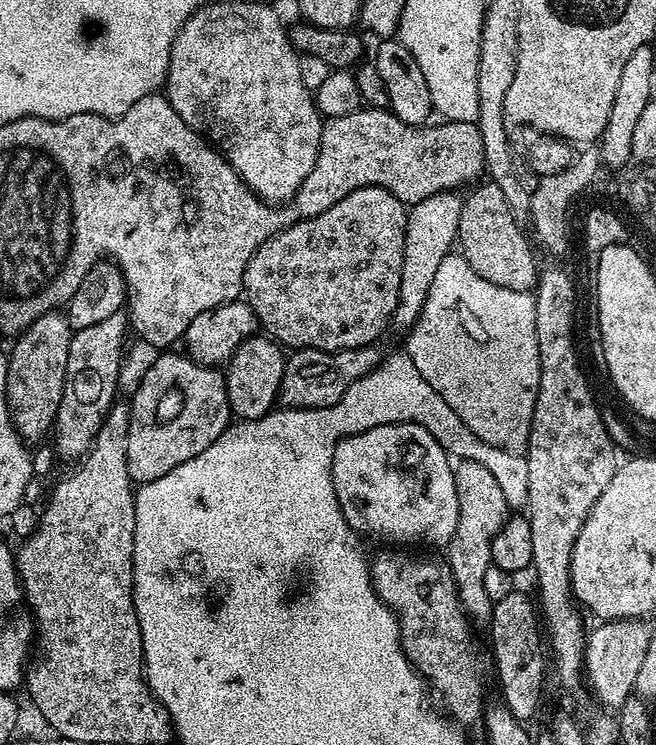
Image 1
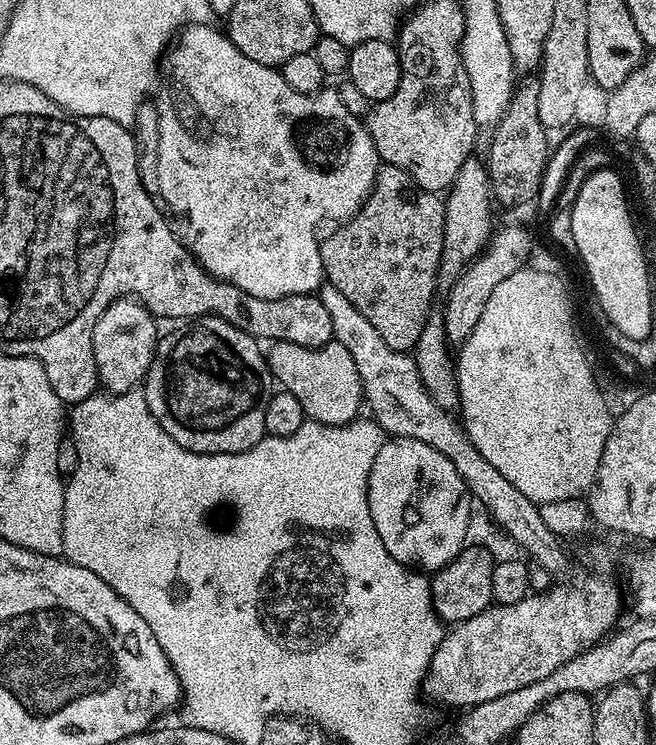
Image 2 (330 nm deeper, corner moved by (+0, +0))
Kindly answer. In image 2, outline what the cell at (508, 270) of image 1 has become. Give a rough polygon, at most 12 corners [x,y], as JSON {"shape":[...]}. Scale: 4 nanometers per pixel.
{"shape":[[539,79],[512,89],[486,167],[497,205],[528,204],[549,167]]}

